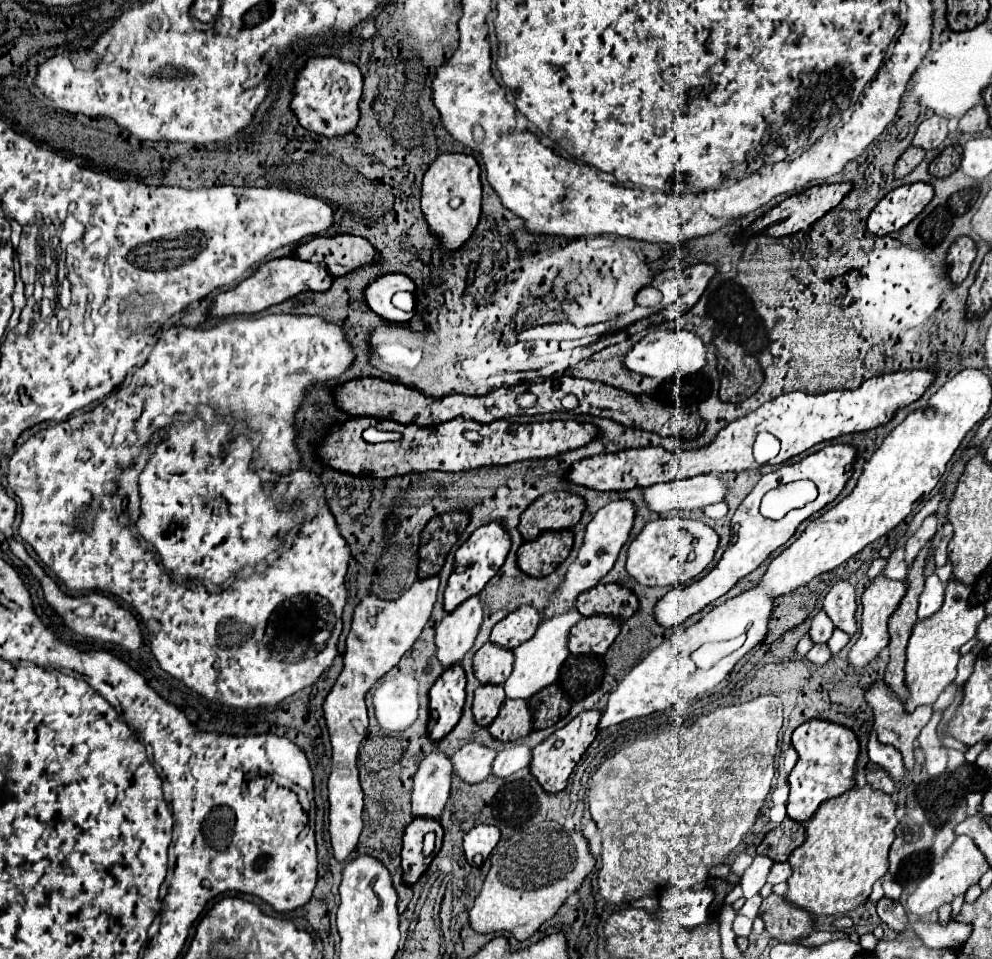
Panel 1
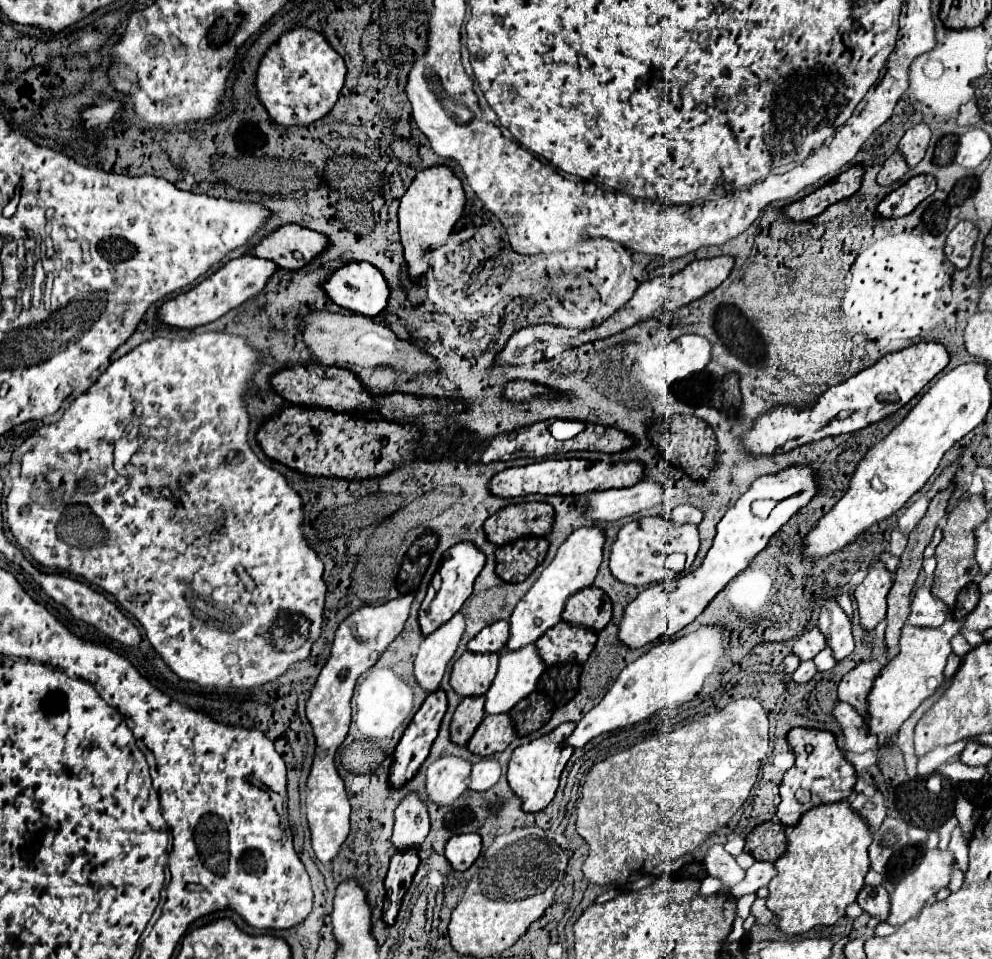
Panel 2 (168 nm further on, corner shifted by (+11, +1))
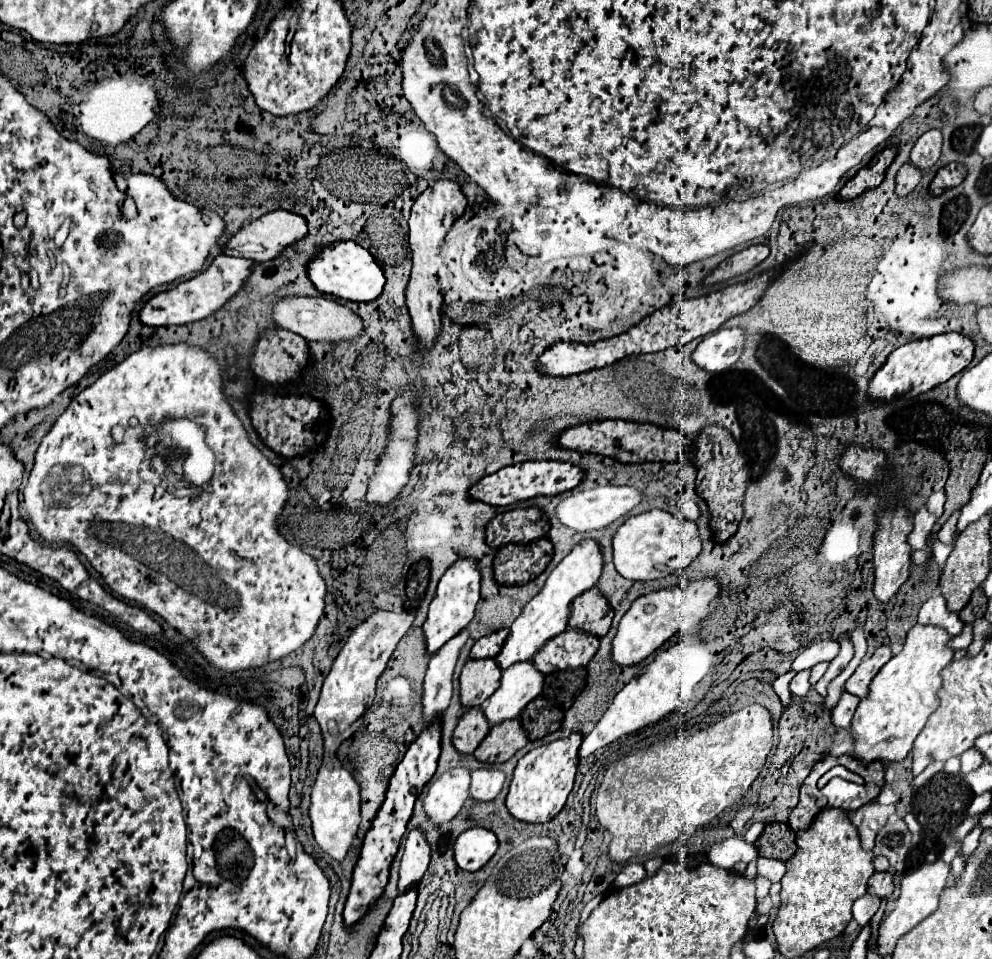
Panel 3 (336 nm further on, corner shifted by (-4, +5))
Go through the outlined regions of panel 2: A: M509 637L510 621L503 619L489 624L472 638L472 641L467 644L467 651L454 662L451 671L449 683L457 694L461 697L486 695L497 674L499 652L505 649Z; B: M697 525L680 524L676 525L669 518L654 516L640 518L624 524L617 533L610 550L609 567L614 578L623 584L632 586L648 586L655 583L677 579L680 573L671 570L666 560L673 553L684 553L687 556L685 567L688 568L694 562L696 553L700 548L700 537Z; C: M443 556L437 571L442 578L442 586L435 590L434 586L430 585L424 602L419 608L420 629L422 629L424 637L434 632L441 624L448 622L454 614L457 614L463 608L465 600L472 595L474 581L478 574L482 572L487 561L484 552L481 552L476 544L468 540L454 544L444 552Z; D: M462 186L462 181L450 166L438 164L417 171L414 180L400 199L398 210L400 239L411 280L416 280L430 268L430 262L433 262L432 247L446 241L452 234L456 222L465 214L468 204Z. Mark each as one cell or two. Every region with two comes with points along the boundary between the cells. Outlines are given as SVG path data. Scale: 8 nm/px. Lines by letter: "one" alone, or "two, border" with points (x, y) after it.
A: two, border (467, 651), (483, 652), (498, 653)
B: one
C: one
D: one

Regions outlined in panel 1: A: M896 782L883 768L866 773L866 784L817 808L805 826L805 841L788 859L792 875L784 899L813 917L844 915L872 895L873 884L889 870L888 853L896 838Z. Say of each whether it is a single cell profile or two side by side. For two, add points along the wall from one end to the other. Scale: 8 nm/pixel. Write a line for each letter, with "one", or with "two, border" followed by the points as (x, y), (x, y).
A: two, border (866, 784), (873, 789), (894, 796)

